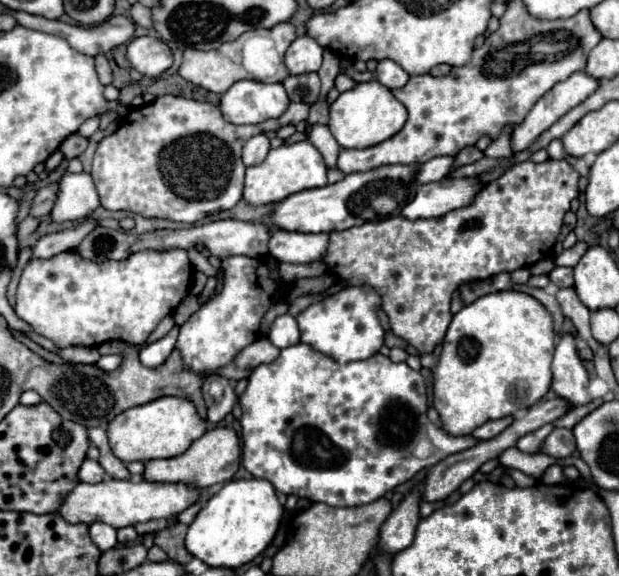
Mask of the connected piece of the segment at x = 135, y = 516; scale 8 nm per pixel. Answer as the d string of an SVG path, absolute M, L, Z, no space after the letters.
M105 479L101 483L77 483L77 487L61 501L57 513L67 523L91 525L95 521L103 521L115 529L121 529L151 519L169 519L173 515L179 515L197 501L197 493L199 489L189 489L181 483L131 483L119 479Z

